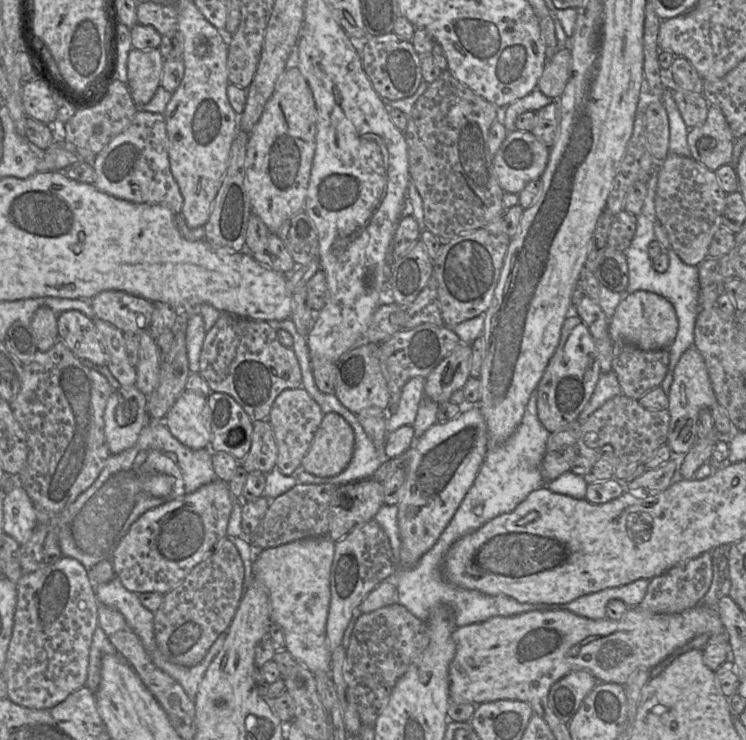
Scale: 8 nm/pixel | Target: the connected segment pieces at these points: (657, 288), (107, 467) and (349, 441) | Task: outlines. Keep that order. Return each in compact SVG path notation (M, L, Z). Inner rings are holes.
M647 190L644 206L639 215L637 215L636 233L631 245L624 254L627 259L629 283L624 294L631 294L636 291L646 291L658 294L668 300L674 307L678 318L678 333L672 345L669 347L670 361L667 374L661 383L661 388L668 395L671 383L673 381L674 370L682 354L694 345L695 322L699 312L698 298L701 290L699 283L699 272L697 266L685 264L673 249L666 250L669 257L669 267L666 272L657 272L649 257L649 244L656 239L654 226L657 222L655 211L655 195L652 190Z
M149 420L136 443L129 449L110 454L97 479L59 516L59 545L62 556L78 560L87 570L101 560L110 560L130 526L146 511L168 501L193 493L218 479L212 465L210 448L193 450L184 446L169 431L163 420Z
M335 412L327 413L304 456L301 469L318 477L334 477L349 465L355 435L351 425Z

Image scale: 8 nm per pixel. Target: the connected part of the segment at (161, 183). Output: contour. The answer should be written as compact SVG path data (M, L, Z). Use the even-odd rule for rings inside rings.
M138 110L128 127L92 160L94 185L115 198L150 205L161 205L174 215L182 210L183 197L172 176L163 114Z

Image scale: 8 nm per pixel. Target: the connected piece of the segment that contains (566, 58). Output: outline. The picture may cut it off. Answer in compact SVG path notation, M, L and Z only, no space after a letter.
M569 47L560 48L545 64L537 89L547 97L558 100L569 79L571 58Z

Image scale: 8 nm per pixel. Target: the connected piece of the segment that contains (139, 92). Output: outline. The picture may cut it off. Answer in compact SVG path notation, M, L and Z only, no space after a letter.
M132 48L127 58L127 86L136 105L147 104L160 86L164 59L159 48Z

